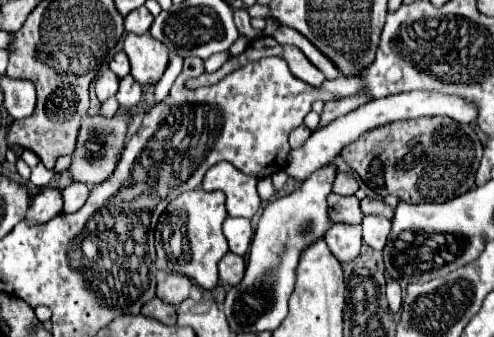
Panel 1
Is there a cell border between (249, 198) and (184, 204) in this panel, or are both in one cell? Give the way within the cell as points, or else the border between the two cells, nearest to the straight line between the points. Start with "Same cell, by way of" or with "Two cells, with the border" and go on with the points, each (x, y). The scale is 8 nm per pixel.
Two cells, with the border (201, 186), (205, 191), (211, 192), (219, 190), (226, 195), (226, 210), (228, 216)

